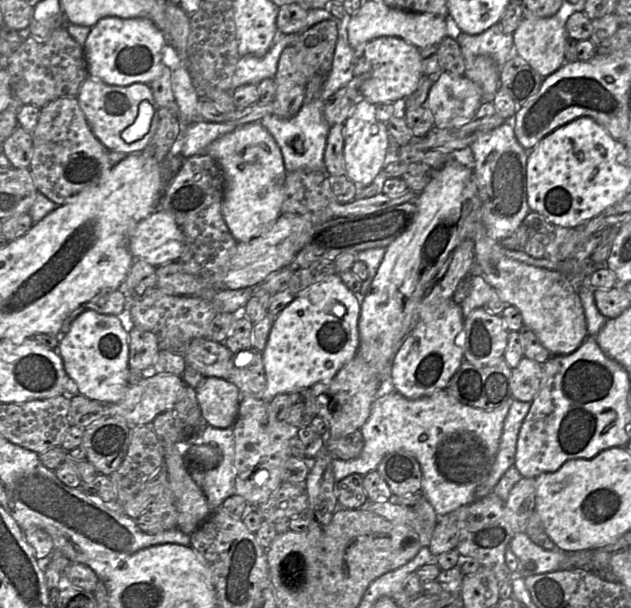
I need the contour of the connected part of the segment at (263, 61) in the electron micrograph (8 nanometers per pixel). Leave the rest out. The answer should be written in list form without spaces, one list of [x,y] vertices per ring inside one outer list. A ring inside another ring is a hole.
[[[279,34],[264,56],[242,56],[232,79],[233,89],[247,84],[258,85],[264,79],[275,78],[282,52],[298,40],[299,34]]]

